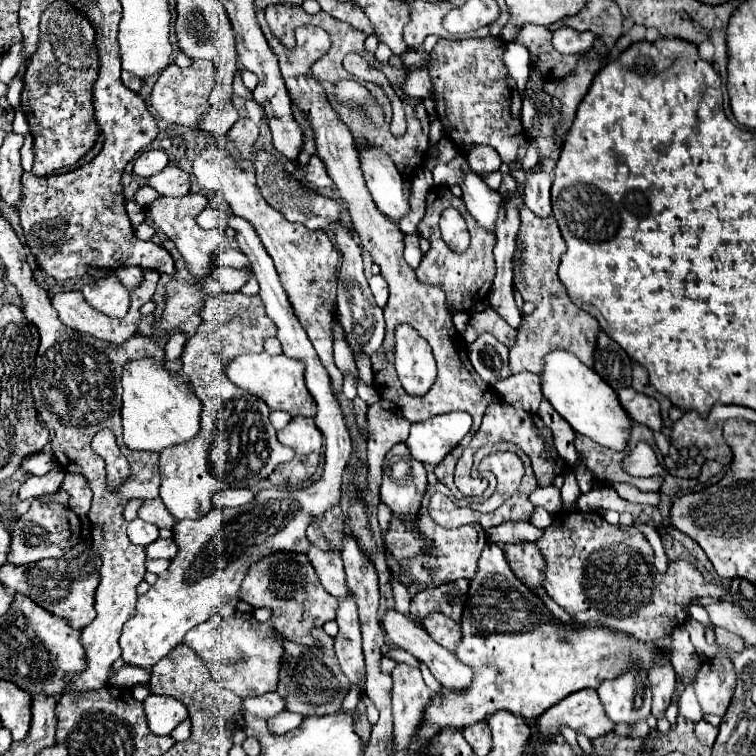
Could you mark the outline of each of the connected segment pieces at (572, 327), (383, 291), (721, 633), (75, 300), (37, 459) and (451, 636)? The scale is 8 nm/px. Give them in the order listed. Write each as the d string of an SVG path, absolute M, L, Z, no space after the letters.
M522 205L520 209L520 219L522 225L518 231L518 239L524 243L524 251L520 253L522 265L514 261L514 283L522 299L532 301L536 305L536 311L524 317L522 327L518 329L516 345L510 347L510 371L512 373L530 371L540 375L544 371L544 357L554 349L566 349L574 353L584 365L592 367L596 339L602 329L594 317L590 317L586 311L578 309L570 301L566 289L558 279L560 257L566 251L558 223L554 217L538 219L526 205Z
M379 274L372 276L369 280L369 287L374 295L375 301L380 308L384 308L387 304L389 291L388 285L384 278Z
M716 627L714 633L716 633L716 645L718 645L718 647L728 647L728 649L732 649L732 651L736 651L736 653L740 653L740 651L744 649L744 647L742 647L742 639L738 639L738 635L734 635L734 633L730 633L730 631L724 631L724 629L720 629L720 627Z
M146 269L146 283L142 283L142 287L138 287L138 291L130 291L132 293L132 305L130 305L130 311L126 313L124 319L112 319L112 317L106 317L104 313L96 311L94 307L90 307L82 293L80 291L64 291L64 293L56 293L52 297L52 305L54 309L58 311L58 317L62 319L64 325L76 329L76 331L82 331L82 333L88 333L96 339L102 339L102 341L110 341L110 343L124 343L128 341L130 337L134 337L138 333L138 325L142 321L142 315L140 315L140 307L152 299L154 291L156 291L156 283L160 279L160 273L158 271L152 271L152 269Z
M38 453L38 455L28 457L28 461L22 463L22 469L28 471L30 475L44 475L44 473L48 473L54 465L56 465L56 461L54 461L52 455Z
M434 613L434 615L428 615L422 623L424 623L424 629L428 631L428 635L436 643L440 643L442 647L446 647L452 653L456 651L460 639L462 639L462 631L456 621L452 621L450 617L446 617L442 613Z

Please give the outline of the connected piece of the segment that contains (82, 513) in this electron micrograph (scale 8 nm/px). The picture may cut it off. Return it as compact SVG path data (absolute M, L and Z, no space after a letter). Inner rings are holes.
M66 473L64 481L62 481L62 489L68 493L70 511L74 511L80 519L86 519L90 501L92 501L92 491L90 491L86 479L82 479L80 475L74 475L74 473Z

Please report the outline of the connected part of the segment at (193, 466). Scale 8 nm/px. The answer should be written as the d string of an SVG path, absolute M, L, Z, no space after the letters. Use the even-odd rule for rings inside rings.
M238 293L238 299L208 295L200 315L202 323L186 341L180 355L182 371L196 397L202 401L200 433L194 439L166 447L160 453L160 497L176 519L198 519L206 515L212 509L212 497L220 489L254 487L258 481L266 479L276 465L294 457L294 451L276 439L276 431L268 419L268 405L236 387L226 375L226 365L236 355L260 353L264 351L264 341L268 337L276 337L276 325L266 315L262 299L258 295L248 297L244 293Z

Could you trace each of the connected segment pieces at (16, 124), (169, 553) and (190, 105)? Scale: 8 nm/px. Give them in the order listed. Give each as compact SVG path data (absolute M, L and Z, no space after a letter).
M21 107L15 109L15 116L13 121L13 132L19 133L26 137L30 133L28 122L26 121L26 116L22 111Z
M158 539L150 547L146 547L146 553L148 553L148 559L160 559L160 557L174 557L178 553L176 549L178 547L172 539Z
M194 61L194 65L188 69L170 65L168 69L164 69L164 73L154 85L152 105L158 111L160 119L164 119L166 123L176 123L182 127L196 129L200 115L204 115L210 109L210 93L214 85L216 85L216 75L214 75L214 65L210 61Z

